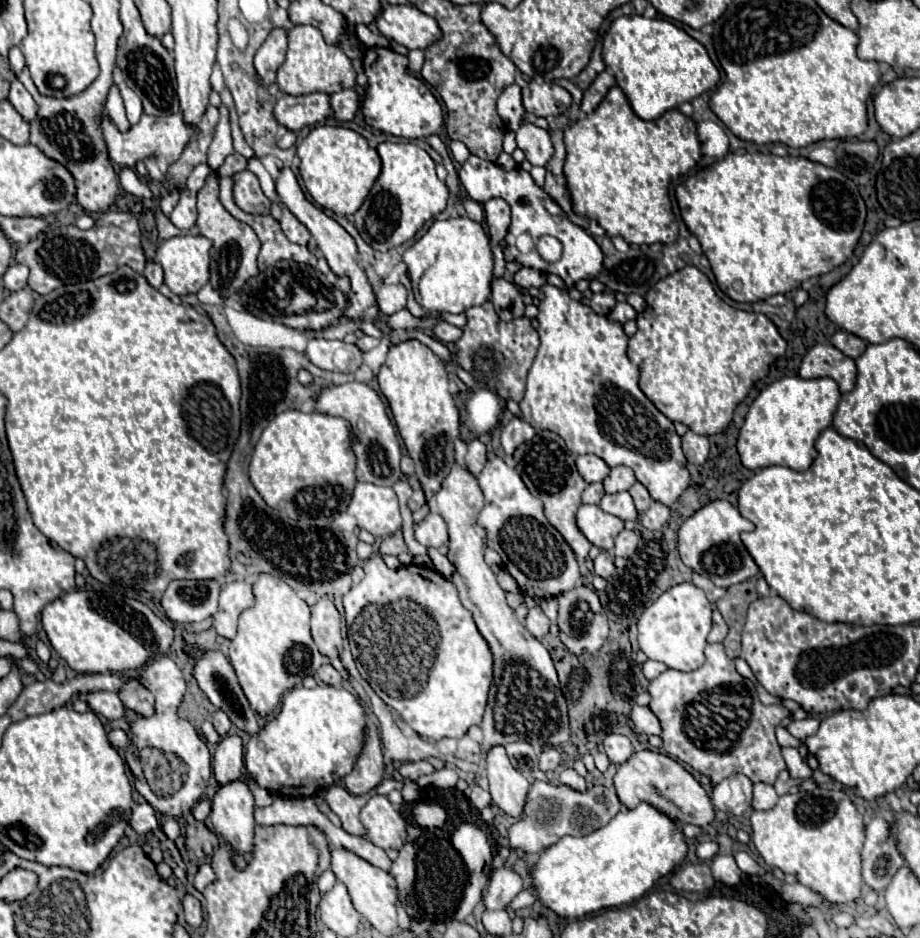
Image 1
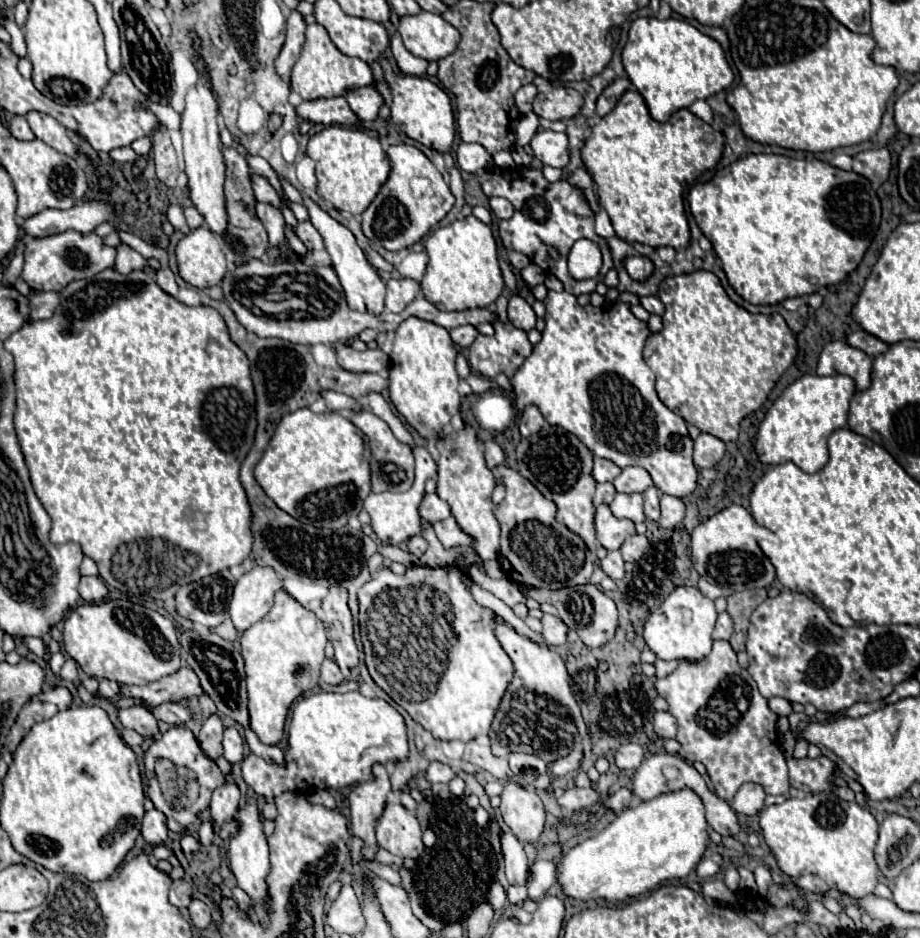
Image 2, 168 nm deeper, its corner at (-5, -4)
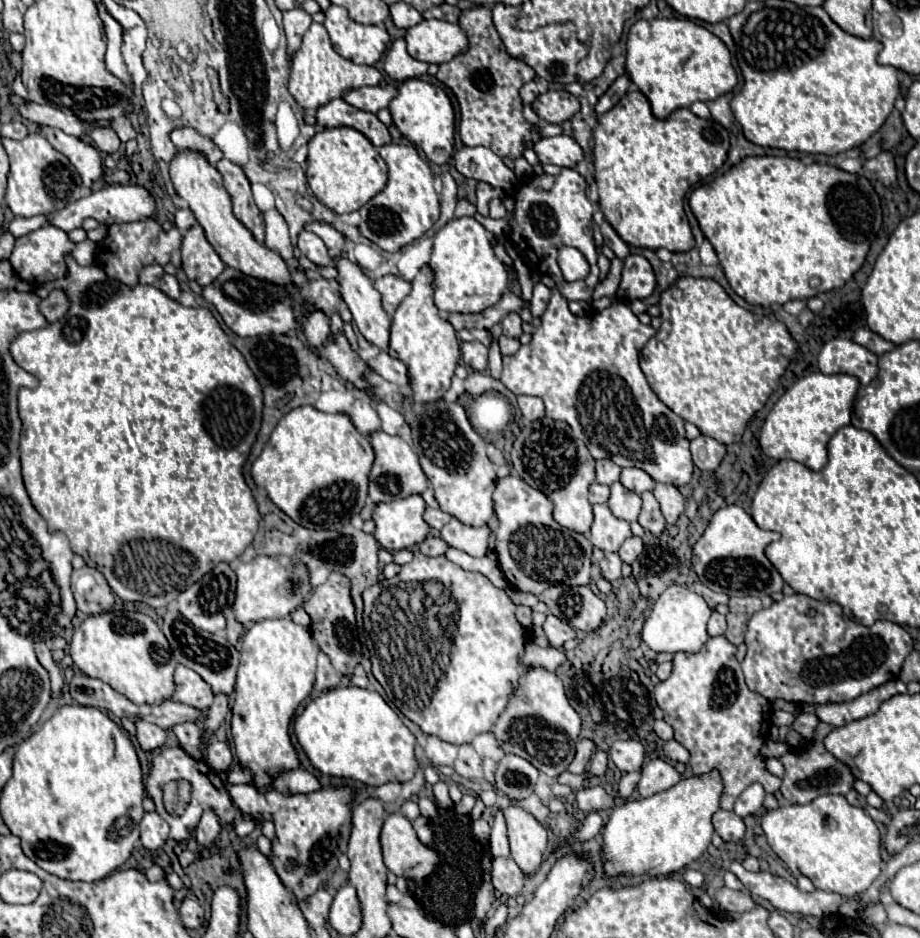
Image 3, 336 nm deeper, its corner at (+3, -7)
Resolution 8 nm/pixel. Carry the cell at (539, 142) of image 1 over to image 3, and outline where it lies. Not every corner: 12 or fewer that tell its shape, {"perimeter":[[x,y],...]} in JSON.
{"perimeter":[[569,135],[543,137],[533,149],[543,165],[575,167],[581,145]]}

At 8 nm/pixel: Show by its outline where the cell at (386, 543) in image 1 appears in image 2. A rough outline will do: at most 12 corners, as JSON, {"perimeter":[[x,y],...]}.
{"perimeter":[[411,536],[407,540],[407,552],[421,556],[427,550],[425,538]]}

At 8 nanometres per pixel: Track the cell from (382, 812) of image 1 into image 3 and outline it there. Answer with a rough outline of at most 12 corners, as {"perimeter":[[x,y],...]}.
{"perimeter":[[387,815],[385,865],[405,879],[427,879],[439,863],[409,819]]}

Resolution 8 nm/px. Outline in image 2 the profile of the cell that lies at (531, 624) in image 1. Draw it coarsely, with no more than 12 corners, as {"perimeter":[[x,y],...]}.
{"perimeter":[[543,614],[543,640],[561,646],[567,626],[559,616]]}

